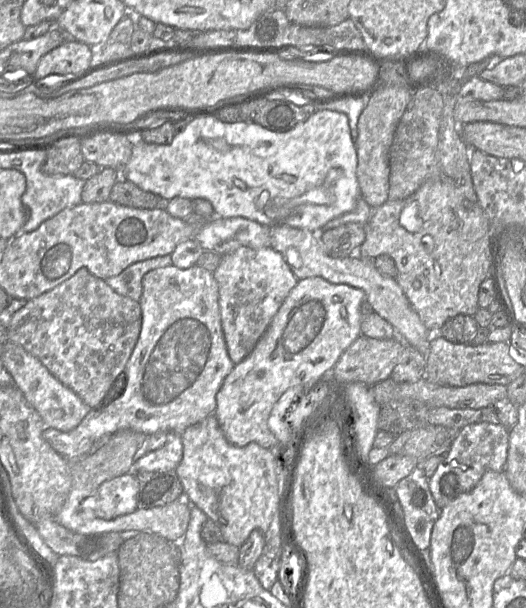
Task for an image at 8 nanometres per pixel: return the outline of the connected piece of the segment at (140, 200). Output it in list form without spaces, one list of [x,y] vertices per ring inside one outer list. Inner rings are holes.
[[[120,179],[115,183],[109,200],[117,204],[139,209],[160,208],[164,207],[165,203],[160,196],[147,192],[125,179]]]

